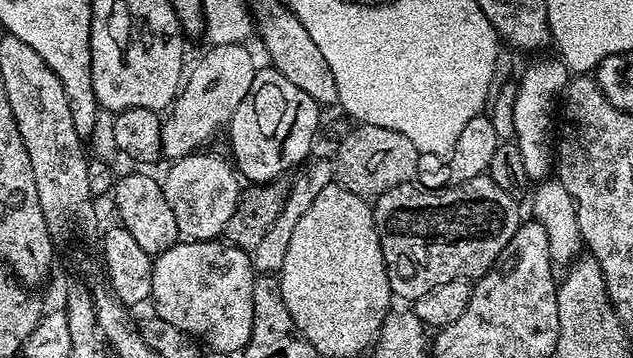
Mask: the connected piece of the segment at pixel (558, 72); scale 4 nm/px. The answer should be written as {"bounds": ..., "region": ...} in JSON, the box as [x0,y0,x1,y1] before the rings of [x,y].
{"bounds":[513,59,571,182],"region":[[[560,59],[537,60],[534,64],[529,64],[525,68],[525,73],[521,76],[521,85],[517,88],[517,97],[513,100],[513,128],[517,131],[515,143],[517,144],[525,164],[528,179],[533,182],[540,182],[546,179],[555,168],[555,152],[551,147],[549,149],[549,127],[555,124],[555,108],[553,112],[553,103],[558,103],[559,97],[564,93],[566,84],[571,79],[571,73]]]}

